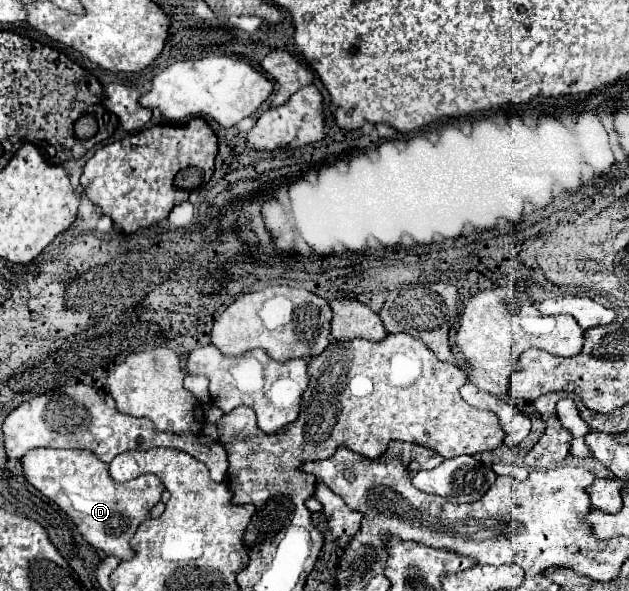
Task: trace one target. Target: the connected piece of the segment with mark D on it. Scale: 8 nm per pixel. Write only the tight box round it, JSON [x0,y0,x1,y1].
[19,448,165,560]

